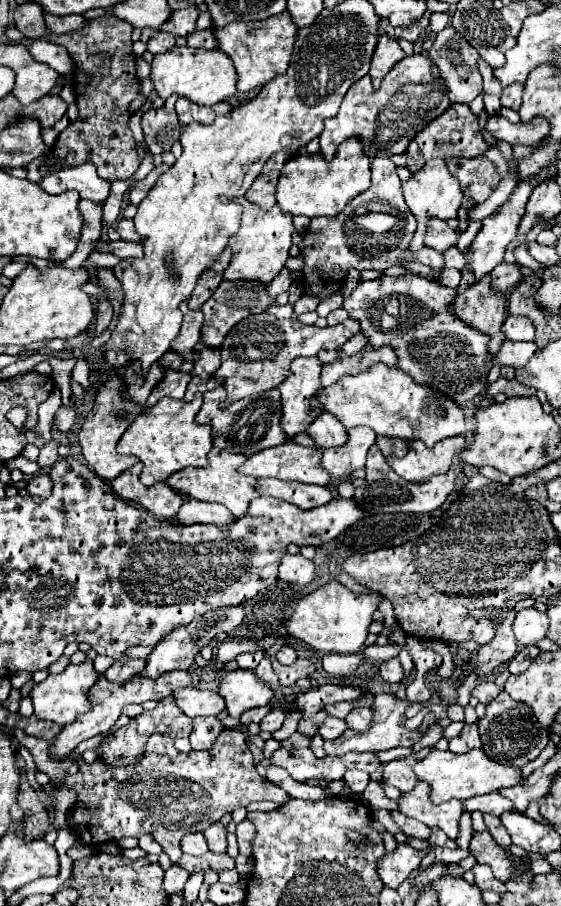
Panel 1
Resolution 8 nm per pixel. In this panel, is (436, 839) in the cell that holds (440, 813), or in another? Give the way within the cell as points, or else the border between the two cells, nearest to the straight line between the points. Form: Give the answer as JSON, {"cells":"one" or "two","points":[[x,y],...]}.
{"cells":"two","points":[[431,829],[439,828],[448,835],[448,838],[451,838],[452,840],[456,841]]}

